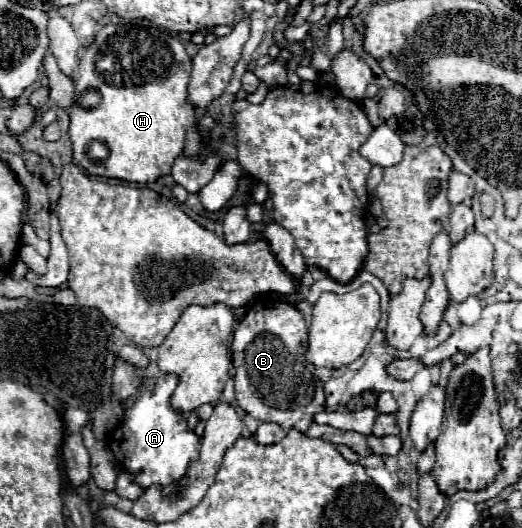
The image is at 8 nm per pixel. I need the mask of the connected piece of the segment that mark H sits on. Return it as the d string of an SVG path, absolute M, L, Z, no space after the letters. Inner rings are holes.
M117 23L117 25L105 25L101 27L101 31L95 35L95 41L87 47L87 51L83 53L81 61L79 61L79 71L77 71L77 77L75 77L75 89L77 89L77 95L81 95L83 91L87 89L97 89L99 95L101 95L101 103L95 107L95 109L83 109L79 107L77 103L73 103L67 113L69 113L69 119L71 119L71 125L69 125L69 137L73 141L73 155L77 153L79 149L79 163L89 163L89 166L84 166L83 169L90 175L96 175L100 177L109 177L113 179L123 179L123 181L133 181L133 183L153 183L157 181L159 177L163 175L169 175L171 173L171 165L173 161L183 153L183 141L185 141L185 133L197 123L195 119L195 109L187 103L187 83L189 83L189 77L191 77L191 57L187 55L183 43L177 39L177 37L171 37L171 35L165 35L161 33L157 27L145 27L145 25L131 25L131 23ZM89 141L103 141L107 147L109 147L109 157L105 161L91 161L87 155L85 155L85 147L89 145Z

